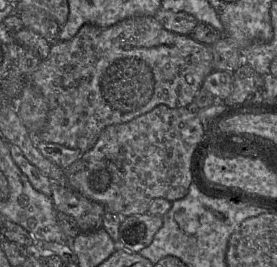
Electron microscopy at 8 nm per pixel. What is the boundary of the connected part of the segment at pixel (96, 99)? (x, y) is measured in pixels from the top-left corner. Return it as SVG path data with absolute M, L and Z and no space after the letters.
M152 16L127 18L110 27L85 24L72 39L53 43L48 57L30 76L30 83L48 104L46 123L34 137L36 141L87 152L107 126L129 122L158 105L193 107L196 94L212 71L211 45L200 43L189 35L171 32Z

